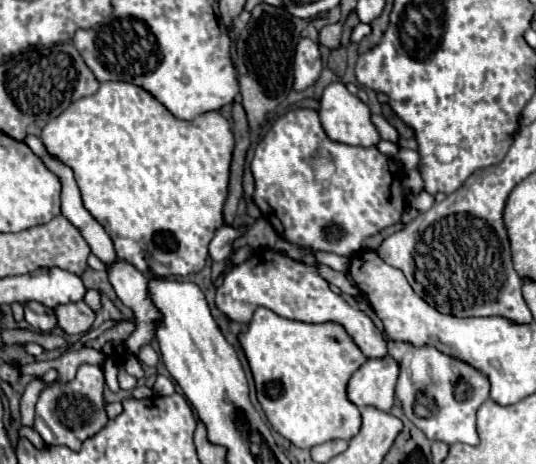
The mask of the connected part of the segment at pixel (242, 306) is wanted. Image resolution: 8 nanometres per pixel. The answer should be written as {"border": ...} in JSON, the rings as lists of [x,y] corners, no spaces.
{"border":[[[271,249],[255,251],[245,263],[233,267],[231,273],[225,275],[223,285],[217,287],[215,305],[229,319],[239,323],[249,323],[253,317],[253,311],[261,305],[269,307],[281,317],[297,319],[305,323],[335,321],[347,329],[347,333],[353,337],[353,341],[357,343],[357,347],[363,351],[367,359],[381,359],[387,355],[387,341],[381,329],[377,329],[377,325],[365,313],[347,305],[341,295],[333,293],[329,289],[329,283],[321,279],[313,267],[307,267],[305,263],[295,261]]]}

